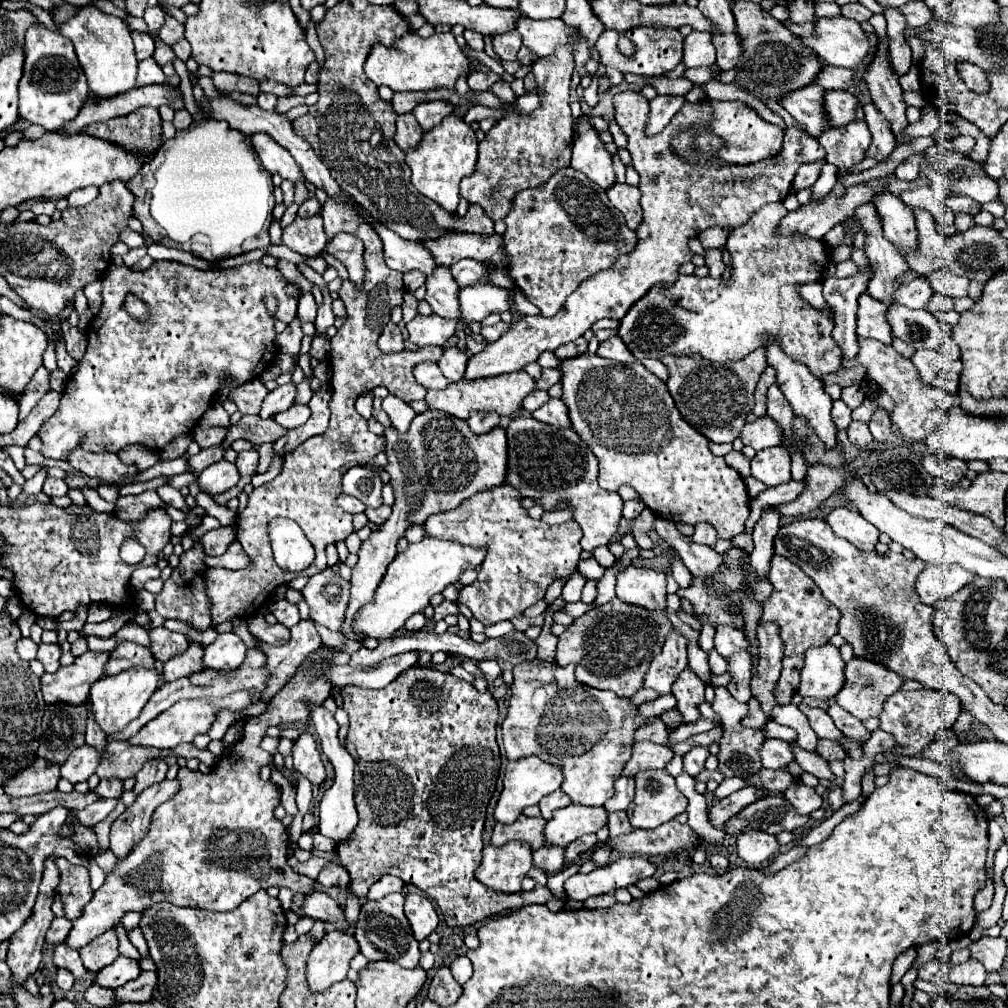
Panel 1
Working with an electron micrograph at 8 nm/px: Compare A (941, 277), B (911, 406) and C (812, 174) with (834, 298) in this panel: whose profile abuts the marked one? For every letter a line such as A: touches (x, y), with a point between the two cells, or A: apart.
A: apart
B: touches (856, 352)
C: apart

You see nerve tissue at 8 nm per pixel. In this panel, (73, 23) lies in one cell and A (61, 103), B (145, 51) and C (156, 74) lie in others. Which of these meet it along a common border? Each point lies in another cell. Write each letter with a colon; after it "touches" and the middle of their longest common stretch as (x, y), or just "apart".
A: touches (76, 57)
B: touches (133, 46)
C: touches (136, 74)

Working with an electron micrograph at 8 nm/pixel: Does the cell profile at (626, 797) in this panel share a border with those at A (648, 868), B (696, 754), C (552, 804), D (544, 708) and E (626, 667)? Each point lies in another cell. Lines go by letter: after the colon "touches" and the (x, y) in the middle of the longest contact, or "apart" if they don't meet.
A: apart
B: apart
C: apart
D: touches (614, 790)
E: apart

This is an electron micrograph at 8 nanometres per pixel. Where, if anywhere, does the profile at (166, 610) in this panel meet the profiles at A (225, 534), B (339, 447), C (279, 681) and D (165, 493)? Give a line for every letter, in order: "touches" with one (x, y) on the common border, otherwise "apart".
A: touches (202, 548)
B: touches (207, 594)
C: apart
D: apart

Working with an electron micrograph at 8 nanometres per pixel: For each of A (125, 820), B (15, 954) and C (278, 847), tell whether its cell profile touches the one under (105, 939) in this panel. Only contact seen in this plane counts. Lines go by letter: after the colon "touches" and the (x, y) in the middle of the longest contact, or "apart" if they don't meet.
A: apart
B: apart
C: touches (96, 938)

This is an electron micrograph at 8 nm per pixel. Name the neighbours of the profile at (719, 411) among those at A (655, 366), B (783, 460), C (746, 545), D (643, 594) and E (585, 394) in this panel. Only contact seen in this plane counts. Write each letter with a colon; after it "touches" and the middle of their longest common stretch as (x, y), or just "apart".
A: touches (667, 370)
B: apart
C: apart
D: apart
E: touches (682, 416)

